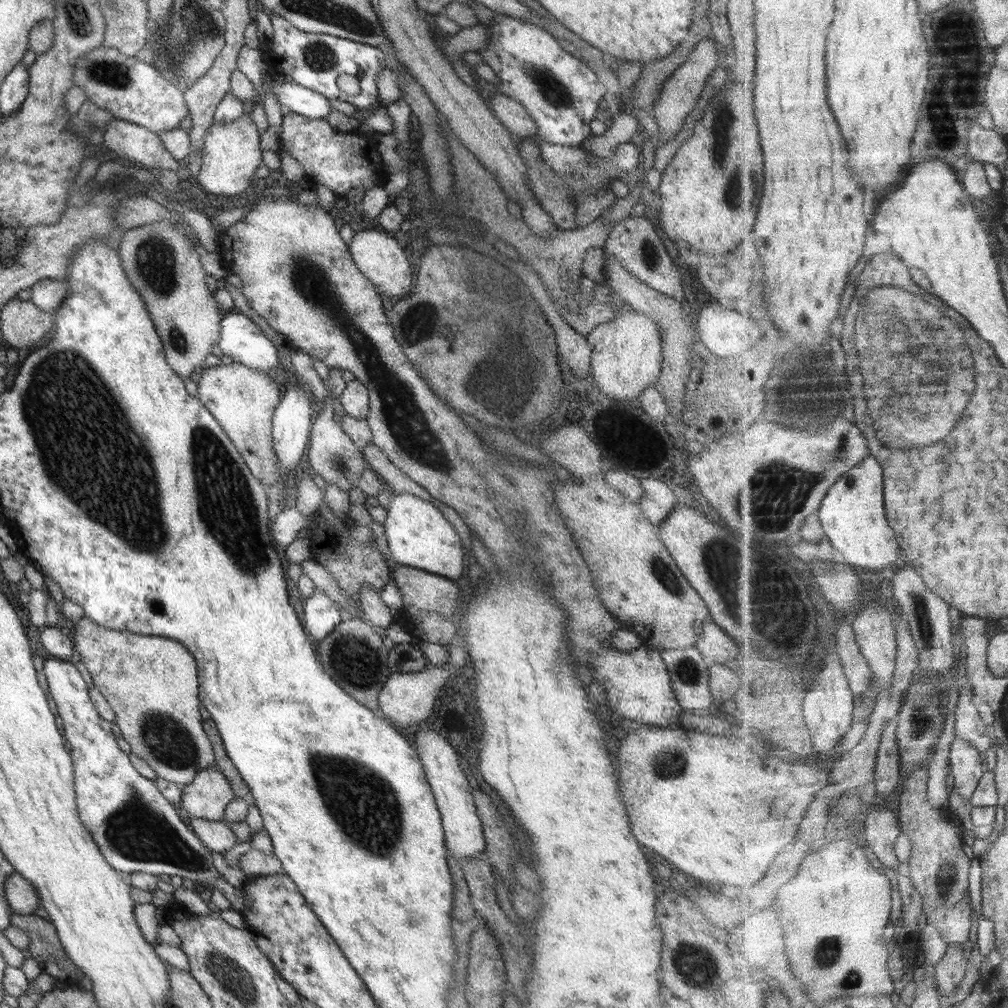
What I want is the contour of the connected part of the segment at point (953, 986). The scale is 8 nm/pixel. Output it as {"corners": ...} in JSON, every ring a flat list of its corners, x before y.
{"corners":[[949,944,945,956,935,966,938,989,946,996,953,996,967,976,967,956,961,945]]}

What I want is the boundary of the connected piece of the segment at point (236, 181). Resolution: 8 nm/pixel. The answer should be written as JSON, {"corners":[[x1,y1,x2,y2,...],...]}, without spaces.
{"corners":[[249,106,237,120,233,122,224,122,221,124,213,123,207,131,204,138,204,143,201,150,201,165,200,171,197,175,197,182,201,185,201,188,209,195,215,194,215,196,233,196,233,194,241,194,243,190,249,188,251,184,251,178,253,178,253,172,255,168,261,165,261,148,259,148,259,133,255,125,249,119]]}

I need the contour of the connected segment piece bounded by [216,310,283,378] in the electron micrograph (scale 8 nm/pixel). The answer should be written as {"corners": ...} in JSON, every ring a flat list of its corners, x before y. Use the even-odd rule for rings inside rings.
{"corners":[[237,311,222,315,216,344,221,354,233,362,263,371,273,378,283,360,259,327]]}

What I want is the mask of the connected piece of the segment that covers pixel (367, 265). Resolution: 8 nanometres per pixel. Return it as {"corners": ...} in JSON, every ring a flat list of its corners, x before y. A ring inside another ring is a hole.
{"corners":[[367,226,355,233,348,250,355,266,362,276,375,286,377,294,399,298,409,294,411,289,411,268,395,235,382,232,375,226]]}

